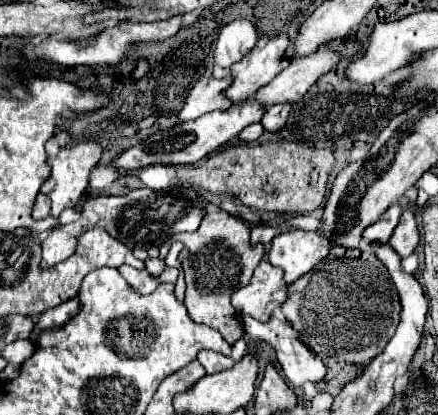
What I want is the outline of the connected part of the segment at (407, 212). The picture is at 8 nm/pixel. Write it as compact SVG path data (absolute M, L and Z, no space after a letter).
M410 198L408 206L404 208L402 216L400 216L400 222L392 234L392 238L388 240L388 244L402 256L410 256L416 246L418 246L418 228L416 228L416 216L414 216L414 206L416 206L416 198Z

